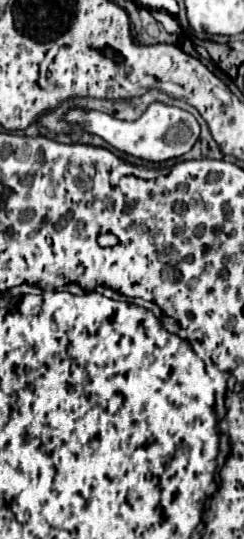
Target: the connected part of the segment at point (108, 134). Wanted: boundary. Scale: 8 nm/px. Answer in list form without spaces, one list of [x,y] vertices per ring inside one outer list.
[[[163,103],[149,105],[147,111],[137,121],[131,121],[131,123],[121,121],[121,119],[113,119],[103,111],[79,109],[79,107],[69,107],[67,113],[63,115],[63,121],[83,129],[85,133],[93,133],[93,135],[101,137],[117,151],[123,151],[127,155],[133,155],[133,157],[139,157],[145,161],[155,161],[155,163],[181,157],[199,139],[197,119],[179,107],[171,107],[171,105],[163,105]]]

